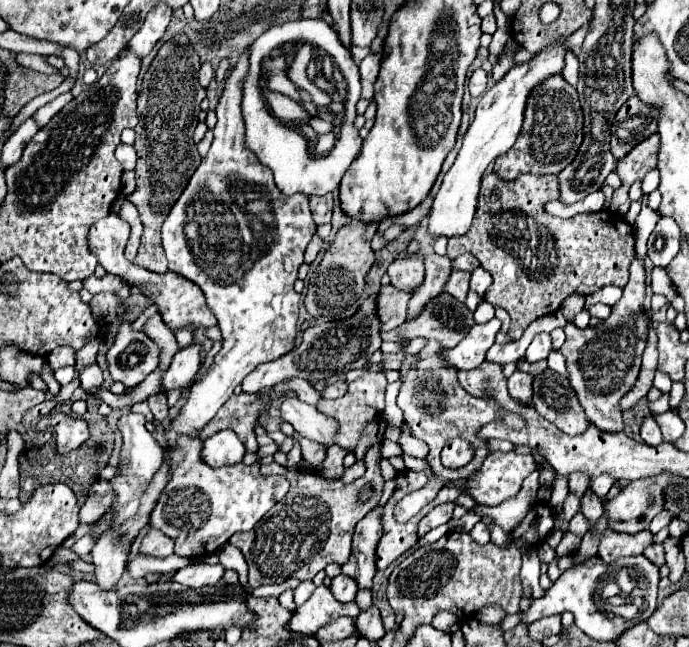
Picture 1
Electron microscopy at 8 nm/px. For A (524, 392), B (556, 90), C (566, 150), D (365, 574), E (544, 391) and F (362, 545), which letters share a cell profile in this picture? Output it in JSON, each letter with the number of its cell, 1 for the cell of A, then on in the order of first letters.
{"A":1,"B":2,"C":2,"D":3,"E":4,"F":3}

